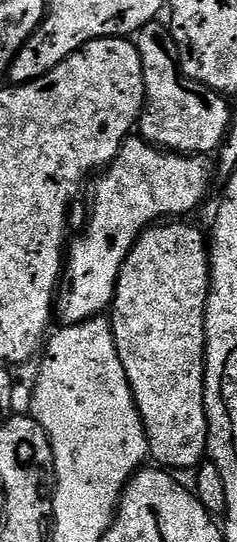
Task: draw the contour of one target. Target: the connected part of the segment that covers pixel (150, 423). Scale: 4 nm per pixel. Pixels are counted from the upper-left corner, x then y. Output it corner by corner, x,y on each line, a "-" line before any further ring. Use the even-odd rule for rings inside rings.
174,219
169,223
155,223
139,235
128,259
124,259
120,267
112,312
108,317
114,327
114,342
120,363
124,363
124,375
128,375
134,402
144,423
150,457
170,471
197,470
208,453
206,304
210,294
210,250
207,234
184,222

